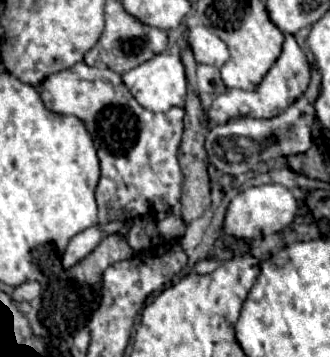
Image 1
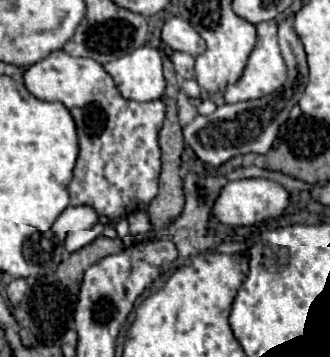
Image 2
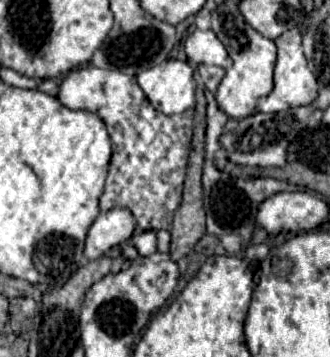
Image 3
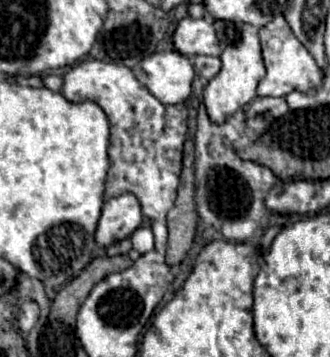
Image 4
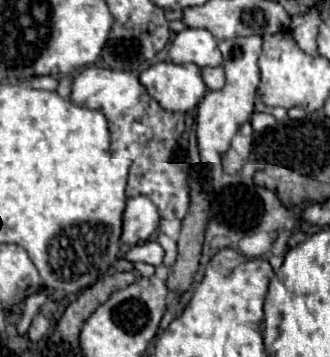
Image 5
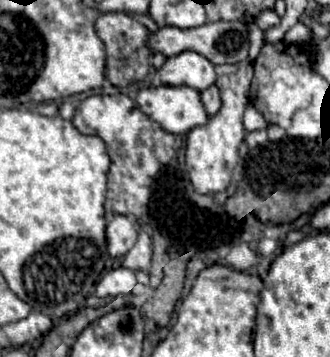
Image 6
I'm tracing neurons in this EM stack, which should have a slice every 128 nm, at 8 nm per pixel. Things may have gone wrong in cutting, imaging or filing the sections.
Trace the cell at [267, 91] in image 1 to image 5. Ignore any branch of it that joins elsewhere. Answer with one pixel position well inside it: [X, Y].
[290, 79]

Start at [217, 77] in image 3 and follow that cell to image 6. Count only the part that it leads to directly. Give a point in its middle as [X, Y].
[211, 98]

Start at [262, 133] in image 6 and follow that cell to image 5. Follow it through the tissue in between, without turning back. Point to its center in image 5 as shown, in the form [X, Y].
[261, 122]

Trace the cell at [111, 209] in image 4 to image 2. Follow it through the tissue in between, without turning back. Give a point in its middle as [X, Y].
[75, 222]

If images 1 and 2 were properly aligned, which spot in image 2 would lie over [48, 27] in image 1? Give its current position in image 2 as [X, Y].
[23, 15]

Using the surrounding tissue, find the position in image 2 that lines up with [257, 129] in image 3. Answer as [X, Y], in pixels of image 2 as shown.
[232, 118]

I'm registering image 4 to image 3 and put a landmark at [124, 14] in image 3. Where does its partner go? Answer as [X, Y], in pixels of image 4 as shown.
[113, 7]

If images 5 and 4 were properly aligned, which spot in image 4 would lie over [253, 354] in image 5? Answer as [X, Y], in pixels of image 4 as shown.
[247, 341]

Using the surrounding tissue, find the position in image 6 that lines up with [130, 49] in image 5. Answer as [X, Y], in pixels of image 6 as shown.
[120, 73]

